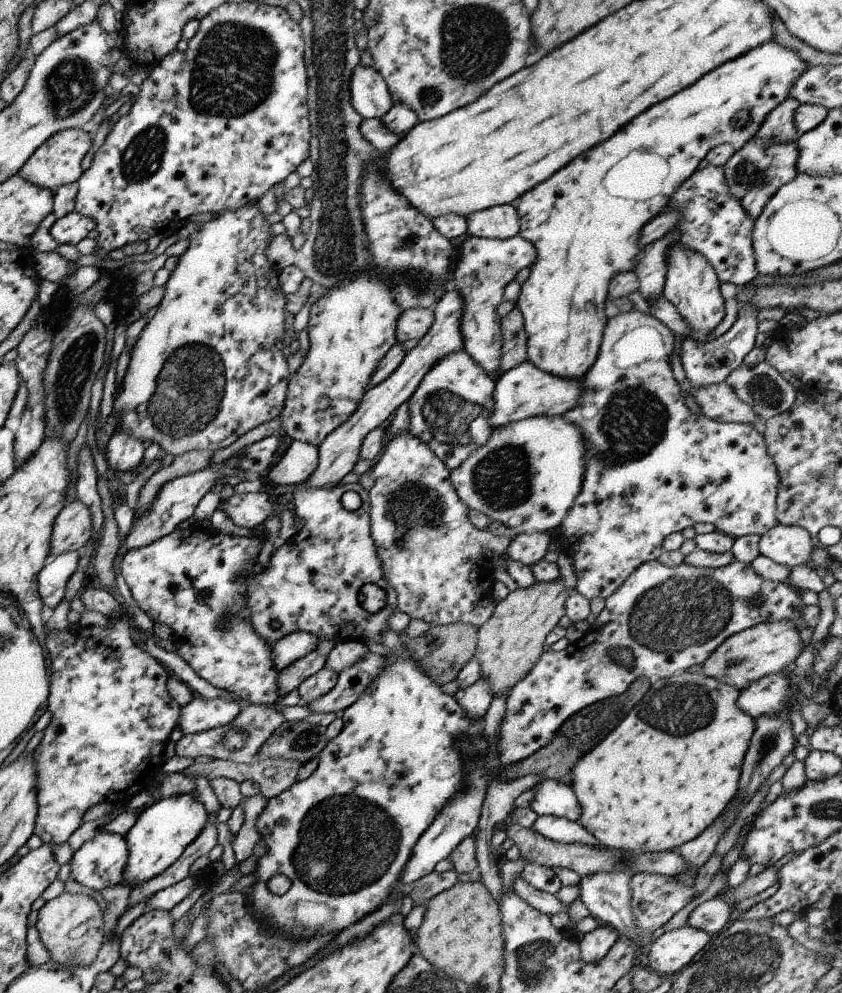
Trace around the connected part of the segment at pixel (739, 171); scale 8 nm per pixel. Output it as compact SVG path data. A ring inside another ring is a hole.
M775 140L748 141L738 149L726 164L724 176L728 182L728 190L737 198L751 219L756 219L762 213L764 206L780 190L783 184L790 182L796 175L796 160L800 156L795 142L778 142Z

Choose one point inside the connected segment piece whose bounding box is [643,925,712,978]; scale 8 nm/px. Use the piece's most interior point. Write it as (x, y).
(673, 951)

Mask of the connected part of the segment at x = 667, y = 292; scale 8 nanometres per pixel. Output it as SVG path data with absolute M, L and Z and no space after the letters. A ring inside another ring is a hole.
M672 244L666 252L666 262L667 276L663 296L676 306L690 328L688 338L704 343L725 317L725 300L719 290L721 283L712 266L700 254L692 253L685 247Z

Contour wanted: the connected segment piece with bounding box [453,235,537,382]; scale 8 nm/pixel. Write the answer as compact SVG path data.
M519 235L510 239L468 238L459 248L458 260L453 272L453 288L462 294L464 314L460 318L460 332L464 338L464 349L474 362L496 382L502 352L501 320L496 312L504 300L504 288L524 268L534 265L535 247Z

